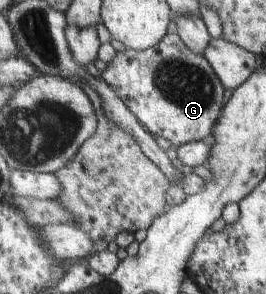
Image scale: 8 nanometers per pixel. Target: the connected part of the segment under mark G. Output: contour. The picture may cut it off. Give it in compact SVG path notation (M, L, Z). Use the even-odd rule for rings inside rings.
M178 33L167 34L159 45L145 51L137 51L131 47L122 52L117 51L117 55L105 65L101 75L117 91L117 95L125 101L125 105L147 131L168 139L175 147L211 138L222 115L225 87L221 79L204 54L197 55L195 51L191 51Z

